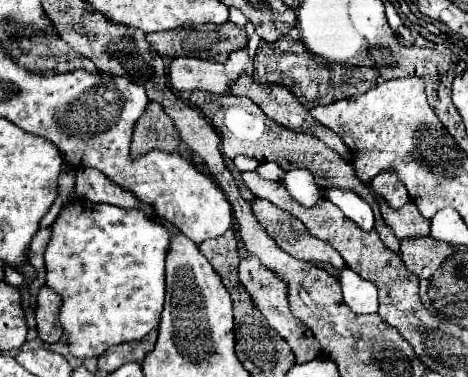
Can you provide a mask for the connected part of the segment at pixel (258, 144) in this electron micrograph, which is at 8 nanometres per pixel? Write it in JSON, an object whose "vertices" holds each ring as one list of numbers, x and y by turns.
{"vertices":[[192,92,190,96,190,106,194,106,196,110,200,110,210,124,214,126,214,130,220,134,222,138,222,154,228,158,236,158,236,156,250,156,256,160,264,160,264,162,276,162,282,170,294,170,294,168,306,168,312,172,316,184,320,186,320,190,324,188,340,188,340,190,350,190,354,194,358,194,362,200,366,200,372,210,374,210,374,230,378,232,380,240,396,254,400,254,400,244,398,240,394,240,394,234,390,232,390,228,386,226,386,222,380,216,380,206,374,198,374,194,370,192,370,186,362,184,356,176,354,176,354,168,350,162,342,160,332,148,326,148,326,144,322,144,316,136,304,134,304,132,292,132,276,122,272,122,252,100,246,100,242,96,234,96,234,94,226,94,226,96,212,96,210,92]]}

